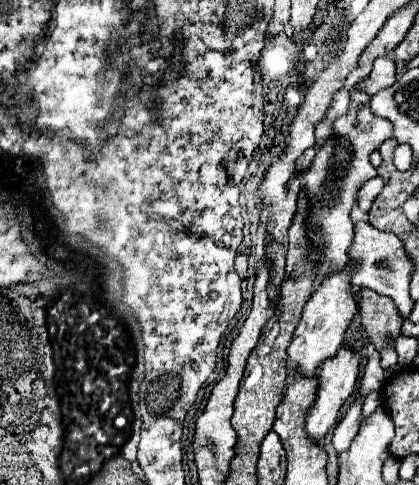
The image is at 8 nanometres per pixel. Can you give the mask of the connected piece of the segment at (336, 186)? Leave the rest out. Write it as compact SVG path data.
M353 90L351 92L351 104L349 112L335 120L335 136L329 138L319 150L317 156L309 168L307 174L303 174L303 188L309 196L311 212L307 216L307 230L313 244L325 244L325 250L319 254L313 254L317 260L317 278L315 286L321 284L321 280L339 268L345 268L349 262L349 248L353 242L353 224L349 218L351 206L355 204L357 188L363 180L369 180L377 176L375 166L371 164L369 156L375 152L387 138L393 136L393 124L385 118L379 118L369 108L371 96Z

